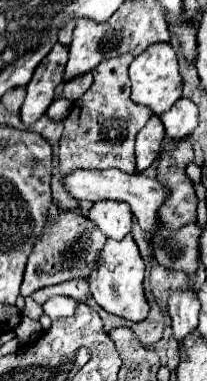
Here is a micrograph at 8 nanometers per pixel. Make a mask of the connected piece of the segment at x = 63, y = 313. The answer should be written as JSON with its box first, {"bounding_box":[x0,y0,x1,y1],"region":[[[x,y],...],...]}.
{"bounding_box":[42,295,78,319],"region":[[[57,295],[42,305],[44,312],[52,319],[74,315],[78,303],[69,297]]]}

